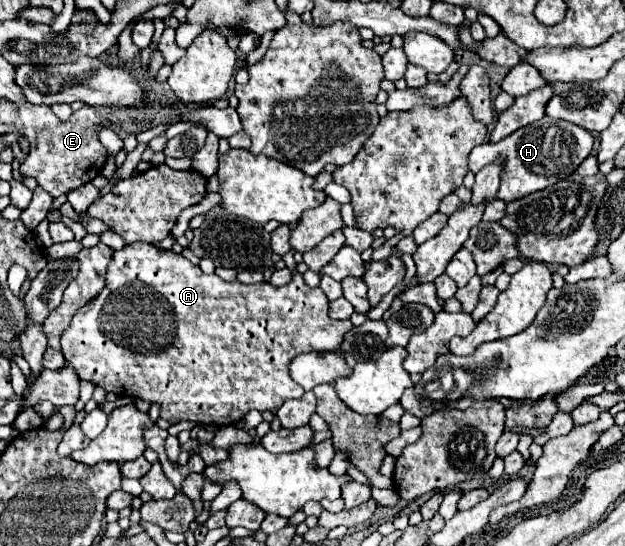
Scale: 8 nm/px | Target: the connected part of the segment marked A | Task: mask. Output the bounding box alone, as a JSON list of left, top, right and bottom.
[62,243,352,427]

